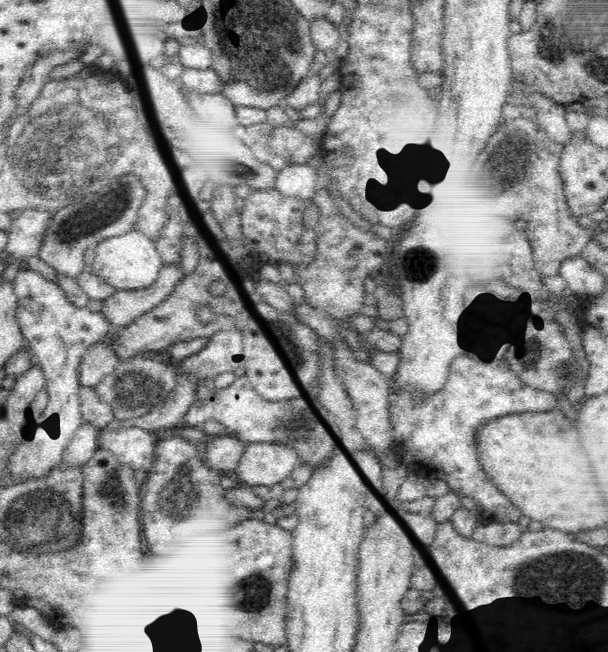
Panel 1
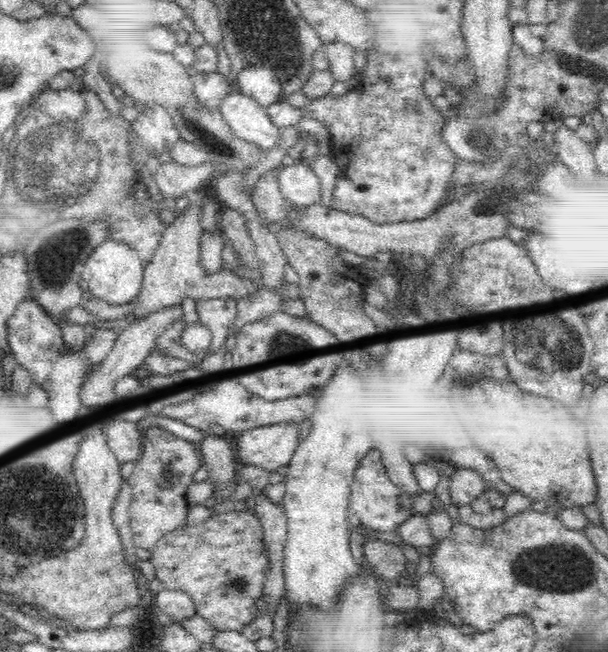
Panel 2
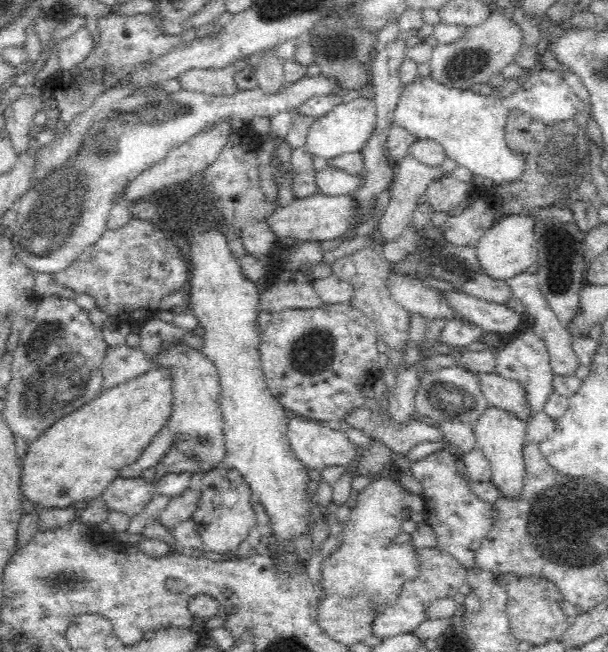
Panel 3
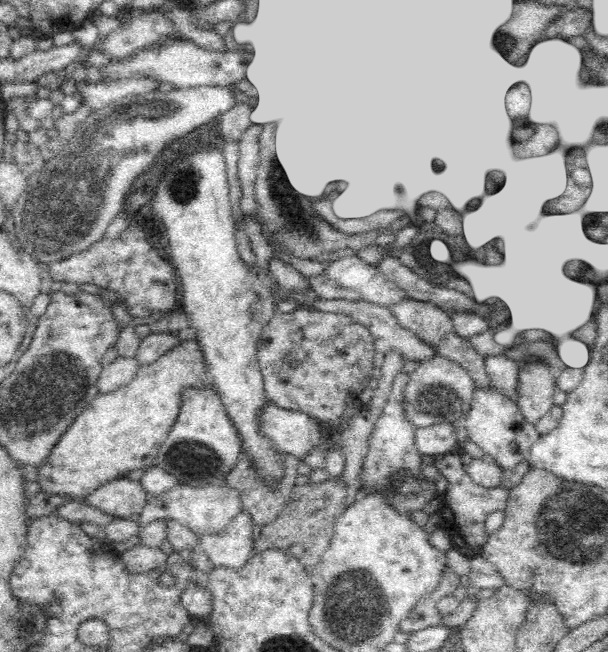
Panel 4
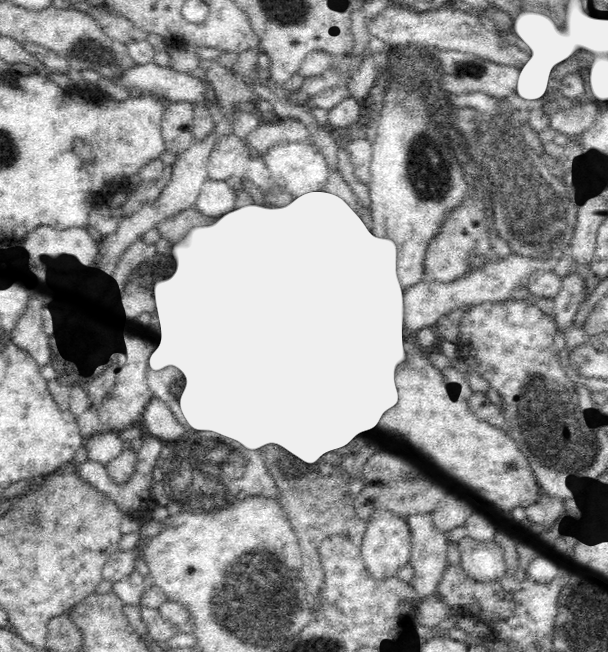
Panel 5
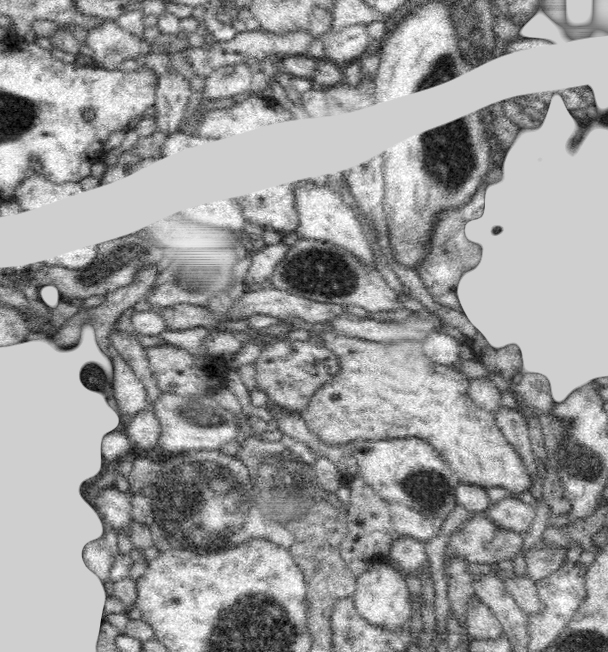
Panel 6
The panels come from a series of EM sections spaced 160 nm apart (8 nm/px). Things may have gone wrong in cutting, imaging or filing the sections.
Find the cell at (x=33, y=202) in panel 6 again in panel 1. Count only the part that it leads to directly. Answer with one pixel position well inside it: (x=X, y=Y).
(x=128, y=261)

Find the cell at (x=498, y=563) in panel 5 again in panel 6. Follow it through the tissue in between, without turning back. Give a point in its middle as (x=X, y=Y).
(x=482, y=624)

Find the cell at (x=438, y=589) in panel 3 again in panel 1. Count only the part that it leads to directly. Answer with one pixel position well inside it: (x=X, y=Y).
(x=243, y=571)

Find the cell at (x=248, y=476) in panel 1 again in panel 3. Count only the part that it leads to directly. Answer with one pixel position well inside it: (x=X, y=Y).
(x=315, y=447)

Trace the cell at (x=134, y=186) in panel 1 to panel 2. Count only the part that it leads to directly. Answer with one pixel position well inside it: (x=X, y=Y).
(x=54, y=260)

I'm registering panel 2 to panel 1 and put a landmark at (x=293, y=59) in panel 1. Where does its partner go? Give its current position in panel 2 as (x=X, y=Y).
(x=309, y=58)

